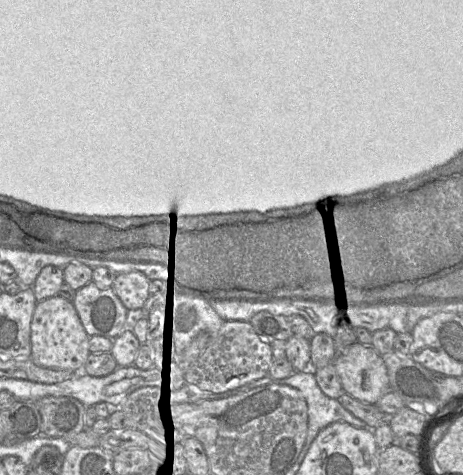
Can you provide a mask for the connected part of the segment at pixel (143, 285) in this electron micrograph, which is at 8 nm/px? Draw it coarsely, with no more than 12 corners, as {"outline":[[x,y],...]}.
{"outline":[[119,274],[111,289],[129,311],[141,311],[149,279]]}

